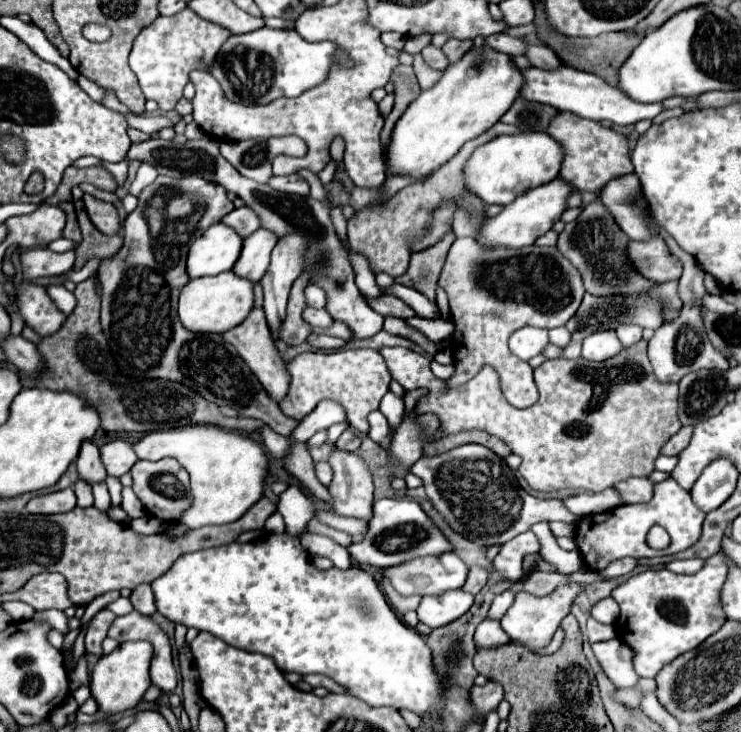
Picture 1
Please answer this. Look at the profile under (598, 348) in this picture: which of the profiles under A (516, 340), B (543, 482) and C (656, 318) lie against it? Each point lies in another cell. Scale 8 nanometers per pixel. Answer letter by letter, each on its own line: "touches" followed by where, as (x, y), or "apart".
A: apart
B: touches (601, 360)
C: touches (591, 334)

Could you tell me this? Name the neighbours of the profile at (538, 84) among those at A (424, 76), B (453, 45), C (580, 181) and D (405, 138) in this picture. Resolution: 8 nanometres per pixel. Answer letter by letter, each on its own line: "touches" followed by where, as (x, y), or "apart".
A: apart
B: apart
C: touches (580, 116)
D: touches (520, 85)

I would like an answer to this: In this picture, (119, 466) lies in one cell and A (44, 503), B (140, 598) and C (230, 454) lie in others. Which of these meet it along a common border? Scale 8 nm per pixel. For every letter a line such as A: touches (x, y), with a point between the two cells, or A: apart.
A: apart
B: apart
C: touches (134, 452)

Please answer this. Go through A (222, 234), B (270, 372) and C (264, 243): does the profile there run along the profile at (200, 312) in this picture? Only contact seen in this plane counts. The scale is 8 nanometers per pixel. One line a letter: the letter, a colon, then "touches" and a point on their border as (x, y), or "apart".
A: touches (210, 275)
B: touches (238, 324)
C: touches (241, 276)

